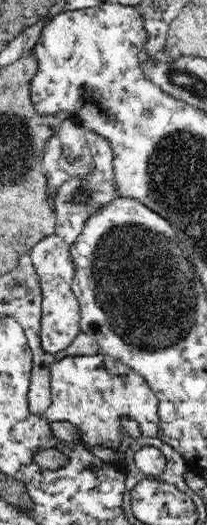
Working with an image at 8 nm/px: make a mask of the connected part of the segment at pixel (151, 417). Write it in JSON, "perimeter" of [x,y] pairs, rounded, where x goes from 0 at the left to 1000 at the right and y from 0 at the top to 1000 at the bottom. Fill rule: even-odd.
{"perimeter":[[[502,674],[464,678],[357,678],[275,686],[246,697],[251,771],[222,781],[213,794],[237,802],[329,802],[377,815],[386,834],[377,840],[444,857],[454,850],[512,850],[556,861],[599,861],[628,846],[657,842],[647,834],[618,832],[585,815],[580,796],[589,792],[638,794],[676,810],[705,838],[768,832],[768,764],[725,735],[647,705],[565,688],[556,682]]]}

